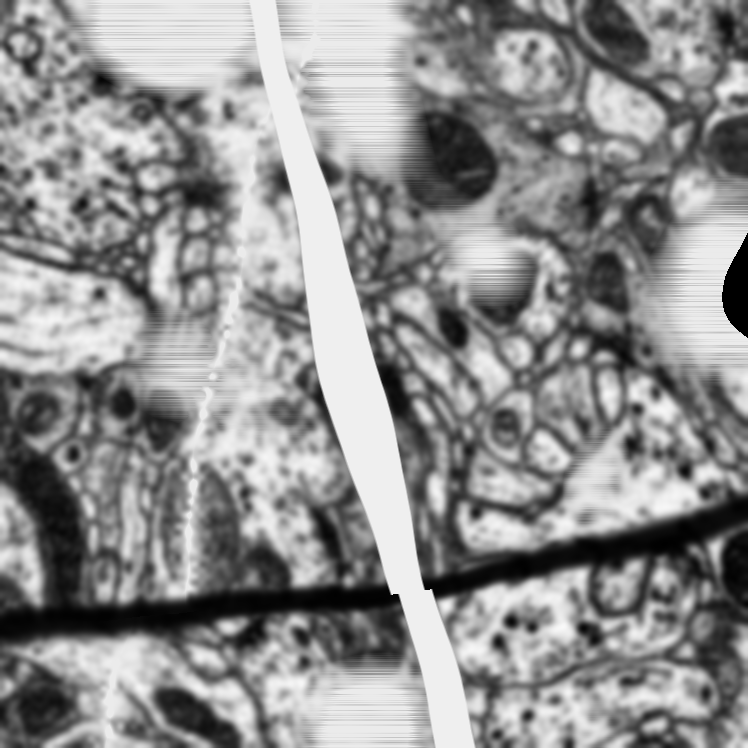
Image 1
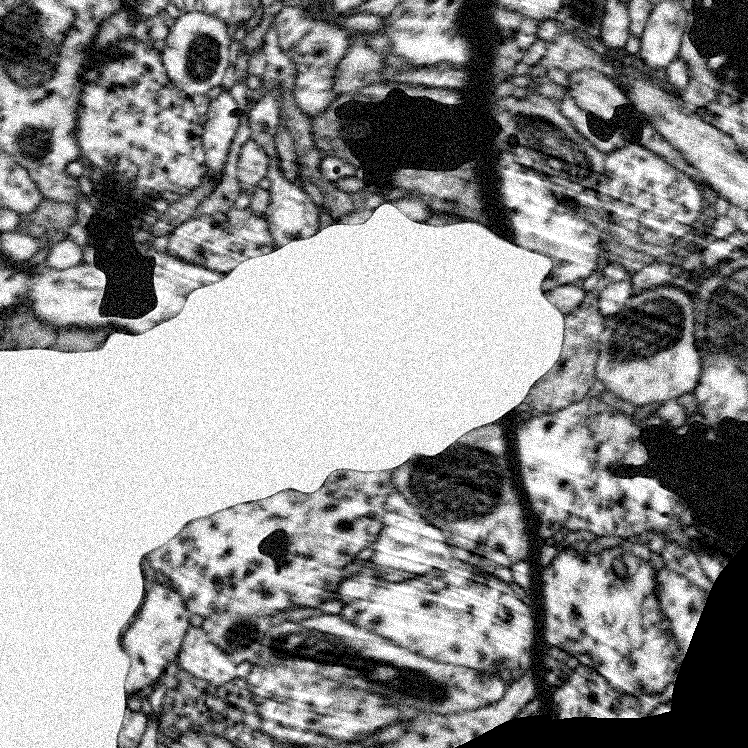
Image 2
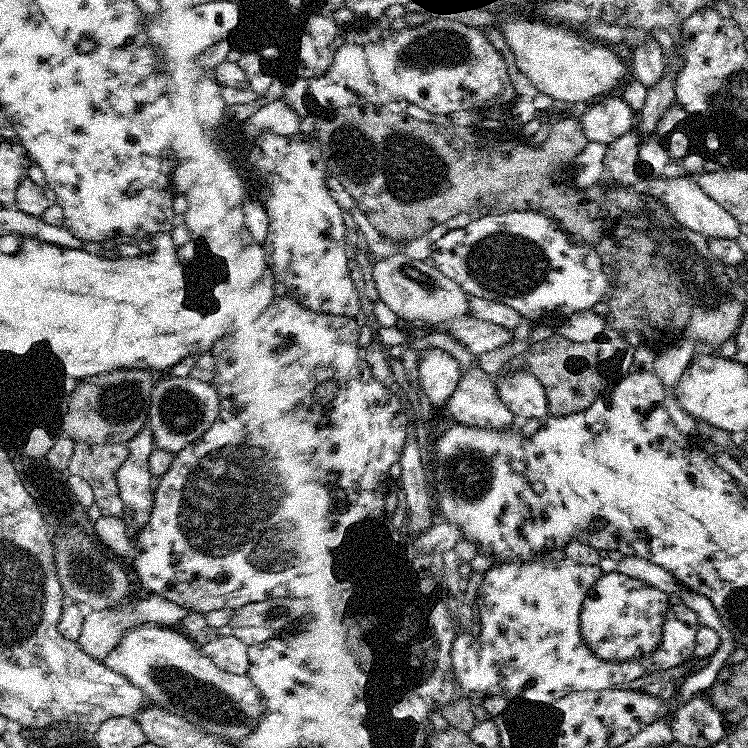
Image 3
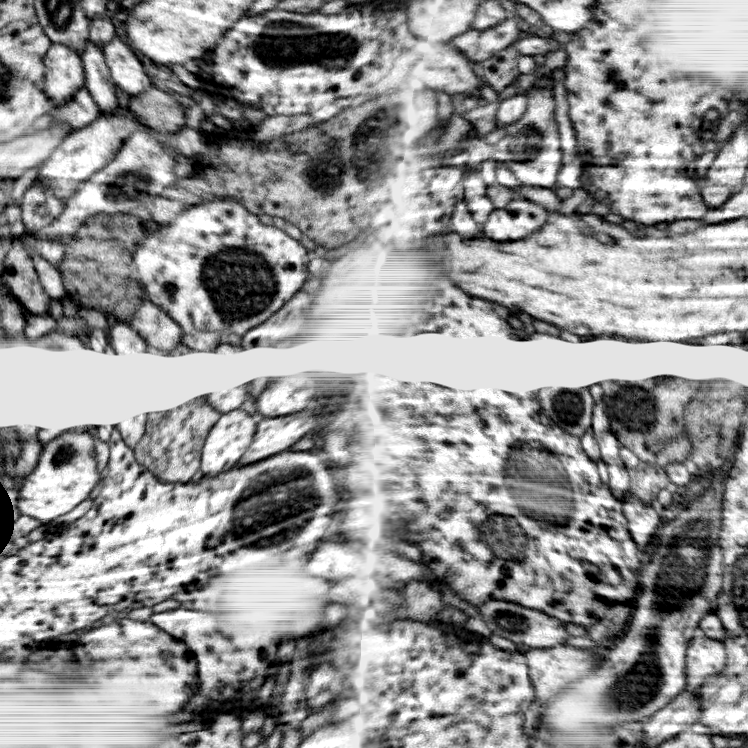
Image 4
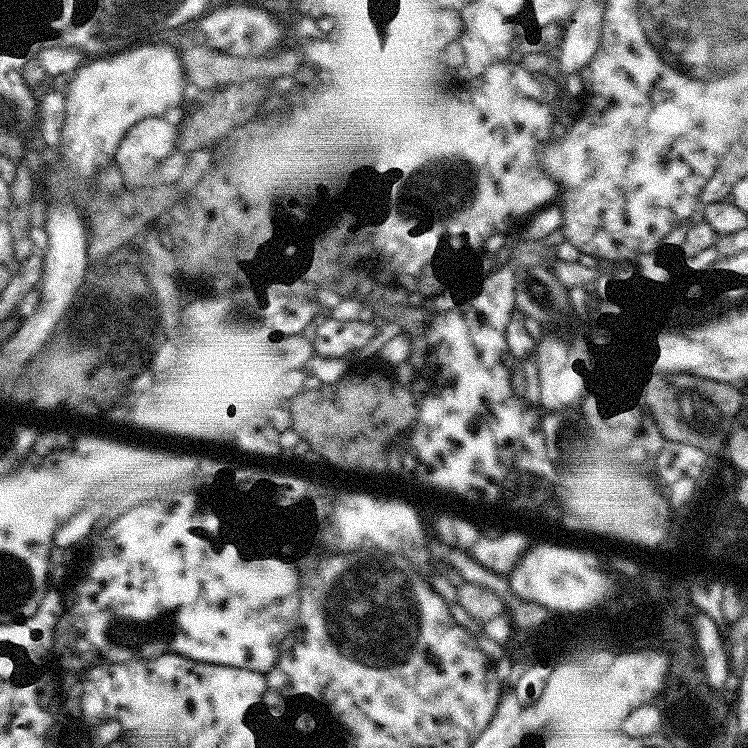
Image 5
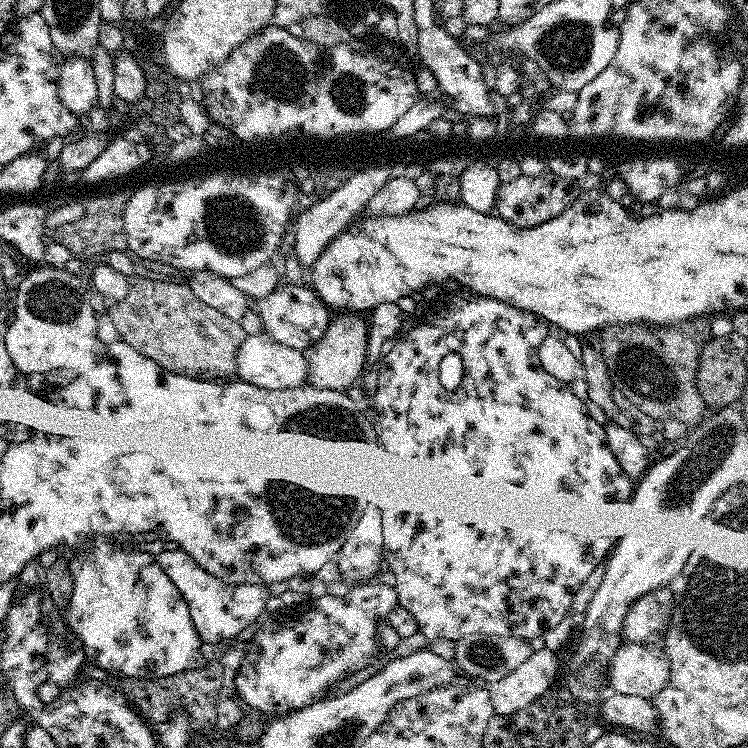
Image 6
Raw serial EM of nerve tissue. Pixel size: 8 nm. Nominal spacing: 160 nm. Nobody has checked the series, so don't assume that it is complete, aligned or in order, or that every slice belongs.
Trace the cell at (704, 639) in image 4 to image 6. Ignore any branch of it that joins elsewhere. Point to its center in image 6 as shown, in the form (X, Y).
(639, 670)

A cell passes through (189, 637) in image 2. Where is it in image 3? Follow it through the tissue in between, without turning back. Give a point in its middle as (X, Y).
(226, 651)

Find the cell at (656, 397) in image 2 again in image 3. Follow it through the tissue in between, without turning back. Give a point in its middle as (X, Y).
(709, 389)

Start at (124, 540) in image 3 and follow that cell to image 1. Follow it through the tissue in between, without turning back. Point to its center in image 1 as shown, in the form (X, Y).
(104, 573)

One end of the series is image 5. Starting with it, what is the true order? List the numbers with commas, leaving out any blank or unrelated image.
5, 1, 3, 4, 6, 2

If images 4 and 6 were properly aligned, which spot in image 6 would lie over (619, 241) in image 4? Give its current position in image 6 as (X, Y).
(613, 223)

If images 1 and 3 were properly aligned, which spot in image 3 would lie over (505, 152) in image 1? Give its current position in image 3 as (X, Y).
(459, 153)

